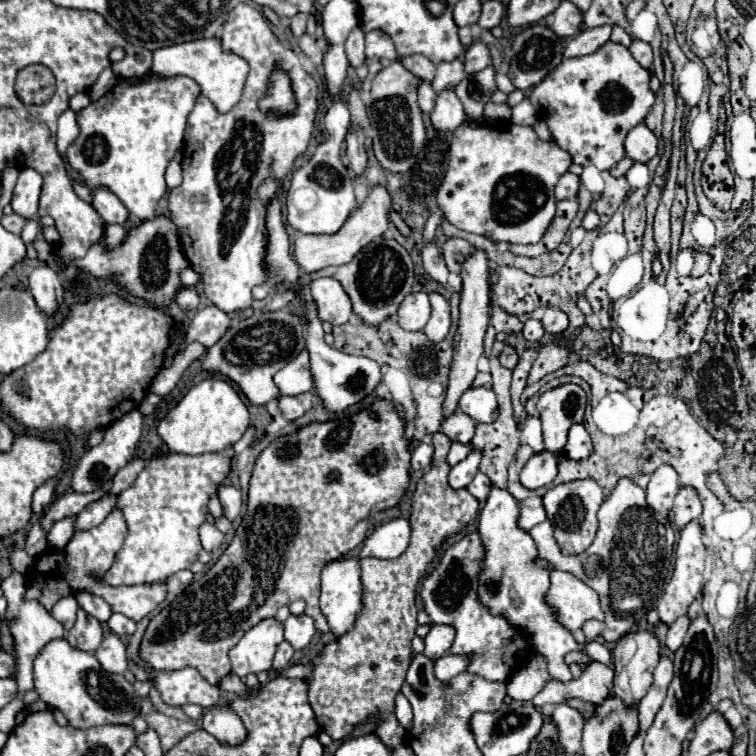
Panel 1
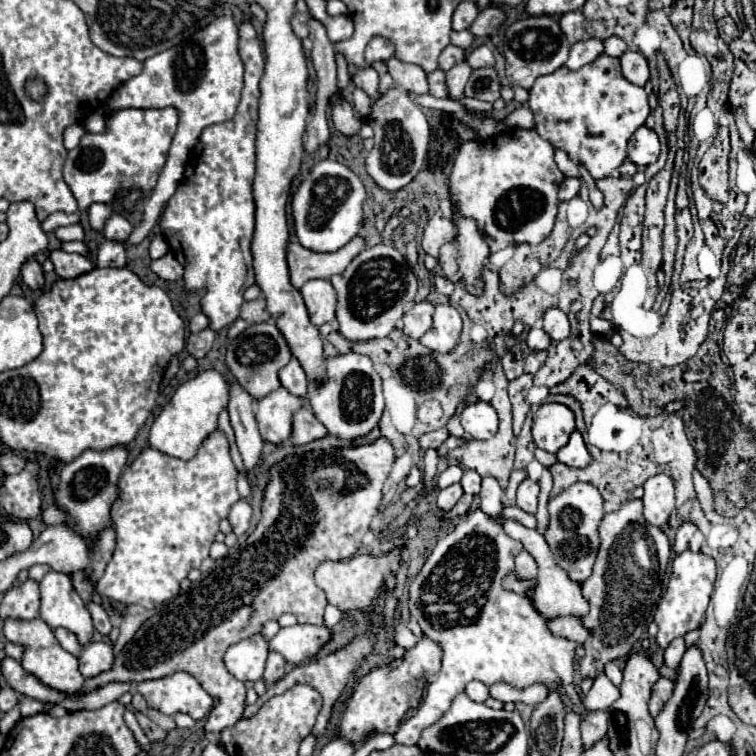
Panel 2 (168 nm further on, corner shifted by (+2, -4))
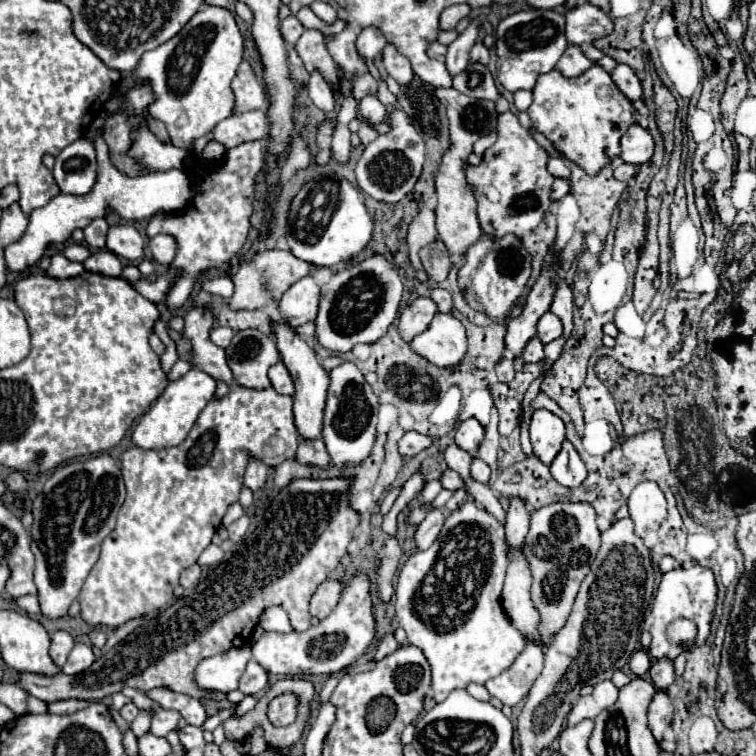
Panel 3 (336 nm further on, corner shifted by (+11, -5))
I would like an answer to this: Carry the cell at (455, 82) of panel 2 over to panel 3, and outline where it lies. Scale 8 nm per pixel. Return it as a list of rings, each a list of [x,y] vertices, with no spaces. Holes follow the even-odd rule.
[[[471,18],[467,30],[463,34],[459,34],[459,38],[449,46],[445,64],[447,64],[447,70],[451,72],[451,76],[455,76],[455,74],[459,74],[459,72],[463,72],[467,68],[467,64],[469,64],[469,50],[477,42],[479,30],[481,30],[479,18]]]

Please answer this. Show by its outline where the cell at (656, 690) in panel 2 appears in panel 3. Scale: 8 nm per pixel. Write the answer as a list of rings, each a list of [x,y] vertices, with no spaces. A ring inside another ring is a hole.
[[[659,690],[655,696],[653,696],[653,702],[649,706],[649,728],[655,736],[655,740],[663,740],[663,732],[665,728],[671,726],[671,720],[673,720],[673,704],[669,700],[669,696]]]

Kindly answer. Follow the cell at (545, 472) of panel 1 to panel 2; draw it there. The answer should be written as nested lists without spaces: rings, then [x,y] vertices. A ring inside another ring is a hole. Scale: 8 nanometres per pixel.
[[[524,479],[518,487],[518,507],[528,513],[536,513],[538,493],[540,493],[540,485],[532,479]]]

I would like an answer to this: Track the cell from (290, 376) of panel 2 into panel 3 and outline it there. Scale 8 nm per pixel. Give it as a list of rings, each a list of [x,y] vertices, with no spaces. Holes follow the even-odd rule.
[[[277,362],[275,366],[269,368],[269,380],[271,380],[271,386],[277,390],[277,394],[293,396],[293,380],[283,362]]]

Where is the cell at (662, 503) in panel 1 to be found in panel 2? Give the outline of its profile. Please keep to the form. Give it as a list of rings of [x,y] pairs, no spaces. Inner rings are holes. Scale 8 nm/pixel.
[[[654,475],[644,483],[644,517],[648,523],[662,527],[674,511],[674,481],[670,475]]]

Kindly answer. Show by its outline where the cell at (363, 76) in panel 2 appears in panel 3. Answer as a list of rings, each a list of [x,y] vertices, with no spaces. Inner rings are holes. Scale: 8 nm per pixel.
[[[367,96],[361,100],[361,114],[363,118],[371,124],[371,126],[377,126],[377,124],[383,124],[387,120],[387,110],[385,106],[375,98],[375,96]]]

